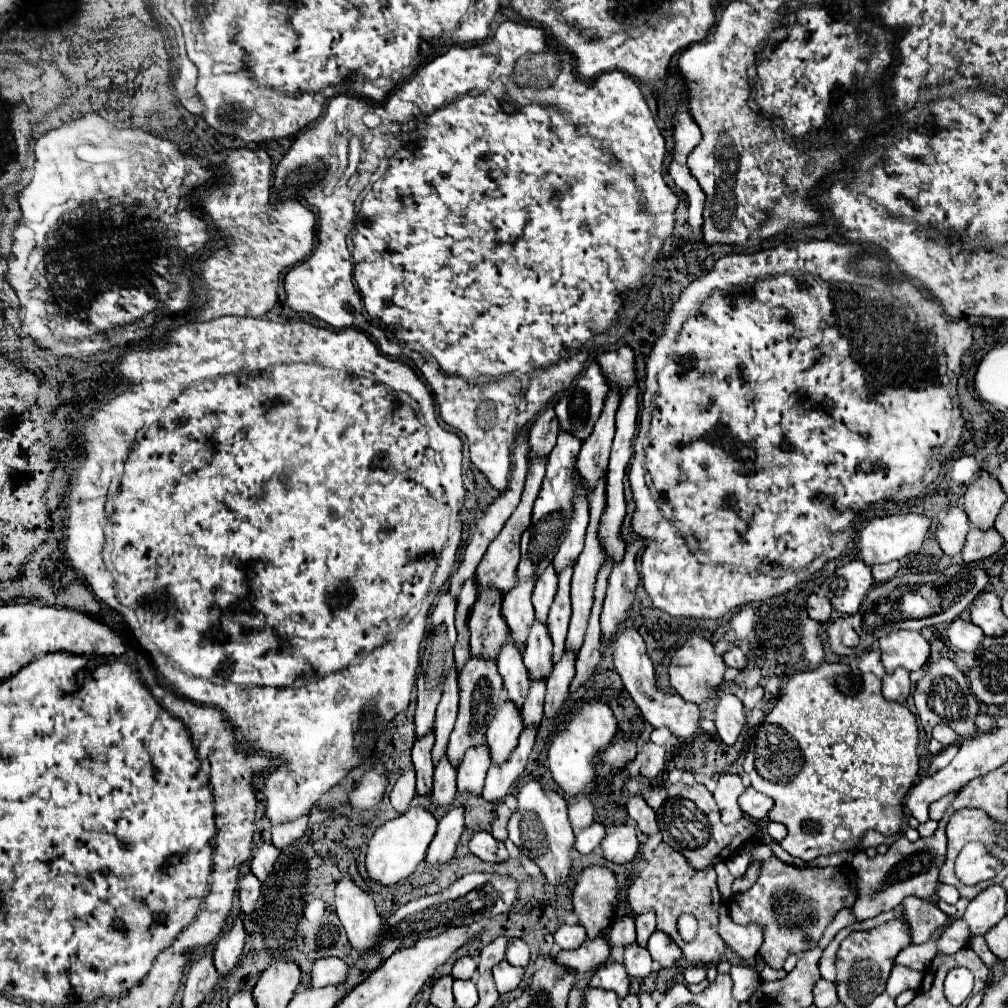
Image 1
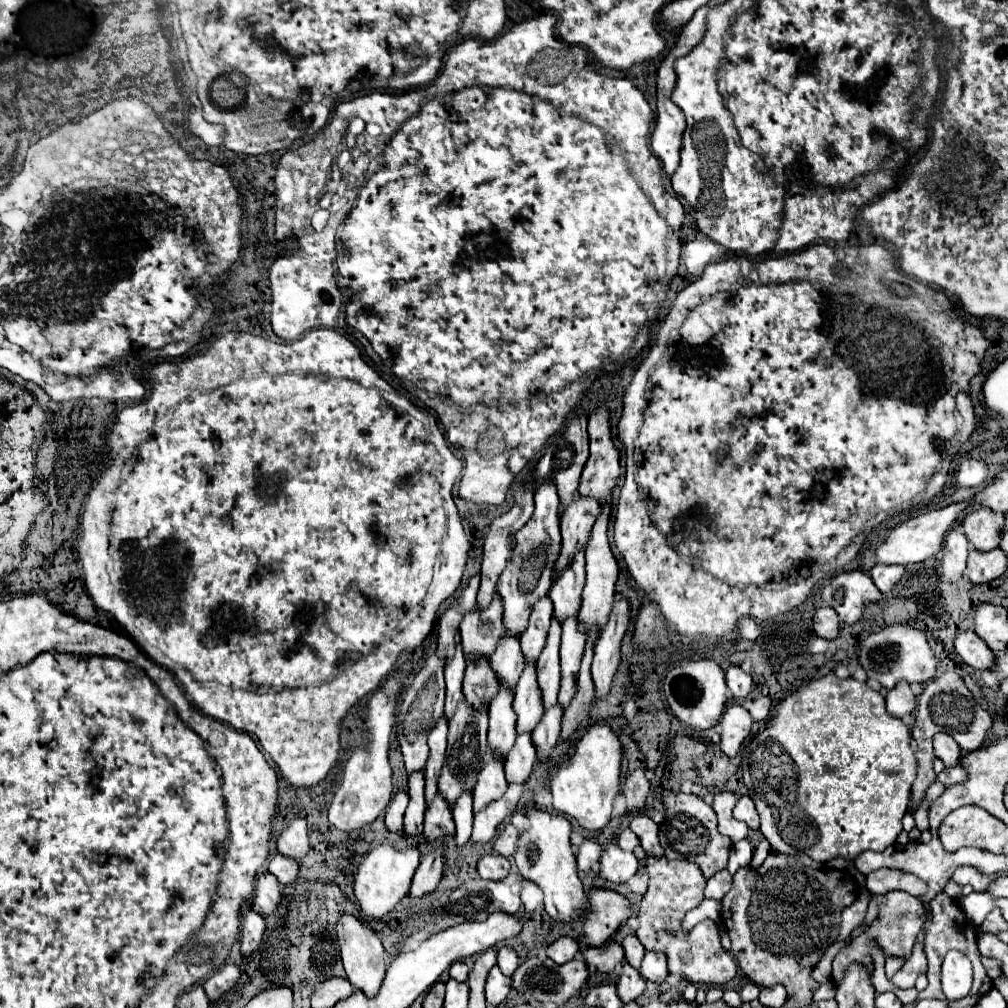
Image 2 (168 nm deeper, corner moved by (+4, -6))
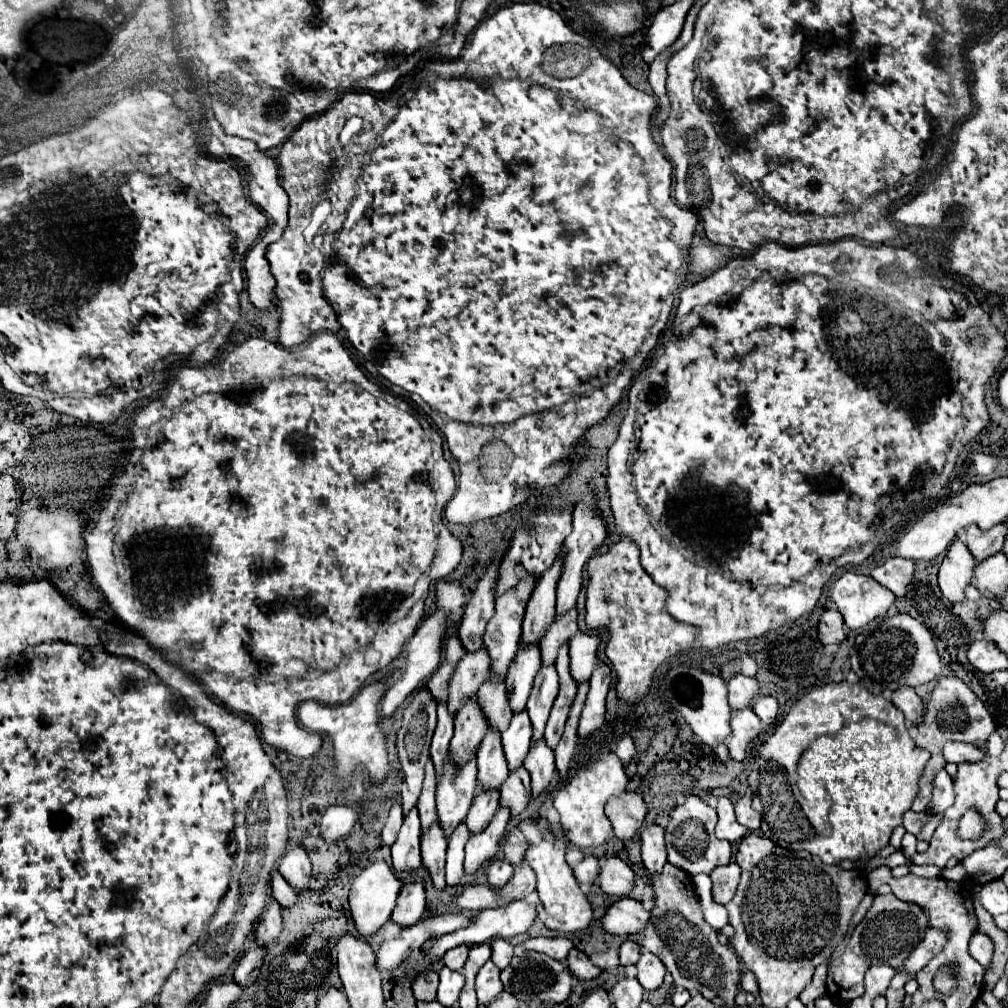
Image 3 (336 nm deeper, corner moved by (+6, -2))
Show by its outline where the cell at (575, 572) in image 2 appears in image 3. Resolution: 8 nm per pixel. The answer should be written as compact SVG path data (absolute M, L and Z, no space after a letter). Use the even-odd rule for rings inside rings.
M569 610L565 616L551 622L545 638L541 640L541 664L549 666L549 662L555 662L557 650L569 642L569 638L577 632L577 610Z

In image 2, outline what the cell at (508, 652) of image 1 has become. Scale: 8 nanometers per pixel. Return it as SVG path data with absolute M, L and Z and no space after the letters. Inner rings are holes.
M501 684L497 696L489 704L489 746L503 756L507 756L517 736L513 698L513 690Z

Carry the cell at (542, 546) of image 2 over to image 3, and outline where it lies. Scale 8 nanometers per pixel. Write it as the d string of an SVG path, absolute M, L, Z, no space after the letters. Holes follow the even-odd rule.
M517 566L517 574L521 578L519 586L497 598L495 614L485 632L485 650L489 652L489 658L491 658L491 670L493 670L493 674L501 674L501 678L505 678L505 674L509 670L509 662L513 662L513 654L517 654L517 646L519 646L519 638L521 638L521 622L525 616L525 604L535 586L533 576L529 576L525 570L521 570L521 566Z

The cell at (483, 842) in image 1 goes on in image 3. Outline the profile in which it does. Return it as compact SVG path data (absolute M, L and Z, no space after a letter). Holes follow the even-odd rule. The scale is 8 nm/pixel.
M493 860L489 870L487 870L487 878L489 878L489 884L495 886L495 888L501 888L509 882L509 878L513 876L513 866L505 860Z

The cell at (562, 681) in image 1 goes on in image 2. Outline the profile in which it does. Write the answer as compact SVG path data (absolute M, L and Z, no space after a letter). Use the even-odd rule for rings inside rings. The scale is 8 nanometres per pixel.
M561 704L551 706L549 710L545 710L539 726L533 730L533 742L537 748L537 756L541 760L547 760L557 738L561 732L561 716L563 716L563 708Z

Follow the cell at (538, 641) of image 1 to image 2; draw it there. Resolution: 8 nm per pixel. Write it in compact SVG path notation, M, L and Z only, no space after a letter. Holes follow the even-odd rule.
M527 662L525 670L517 682L515 688L515 712L517 712L517 732L533 730L543 716L543 700L541 700L541 690L539 682L535 678L535 664Z

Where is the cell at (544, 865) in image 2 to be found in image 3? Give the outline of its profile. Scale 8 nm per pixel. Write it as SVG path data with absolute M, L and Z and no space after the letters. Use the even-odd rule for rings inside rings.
M543 840L537 846L529 846L525 860L537 874L537 892L539 892L539 898L547 912L545 926L553 932L563 932L563 934L573 934L573 932L585 930L593 918L593 910L591 910L587 896L581 892L581 888L573 876L573 870L565 862L565 850L555 848L551 840Z

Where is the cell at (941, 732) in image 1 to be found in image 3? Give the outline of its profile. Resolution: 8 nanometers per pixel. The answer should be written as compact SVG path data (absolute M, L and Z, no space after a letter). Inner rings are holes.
M947 742L943 746L943 756L947 762L981 762L981 758L985 758L985 752L979 750L973 744L967 742Z

